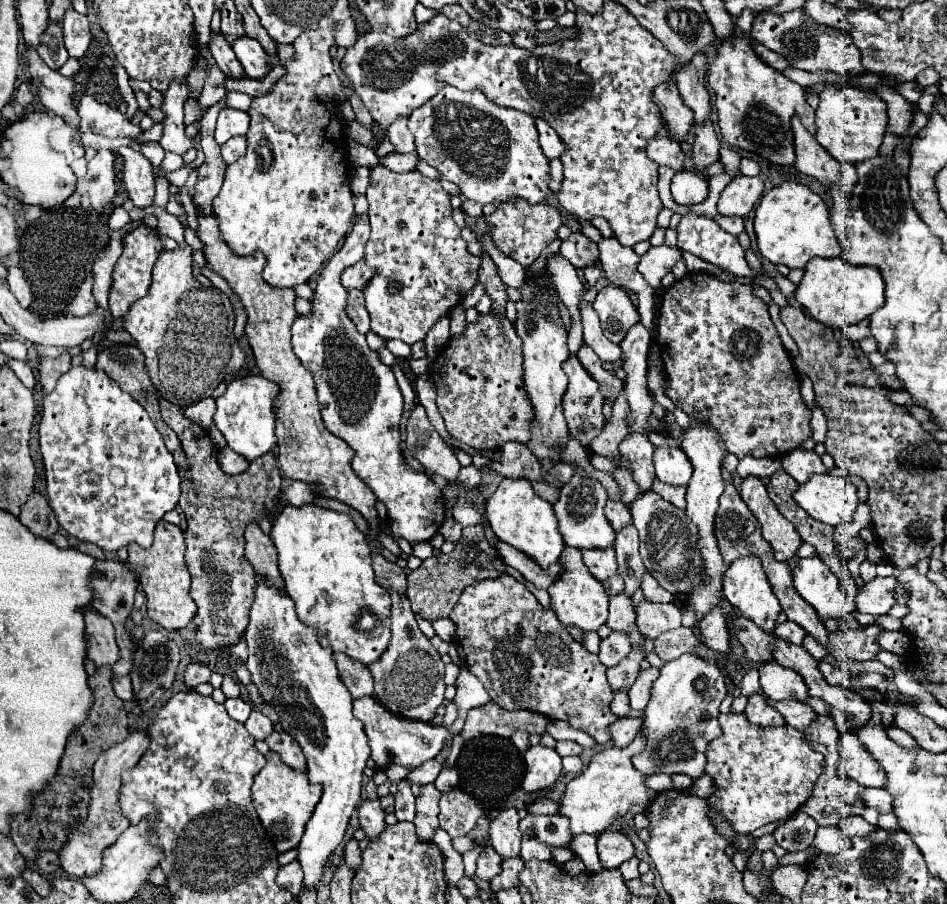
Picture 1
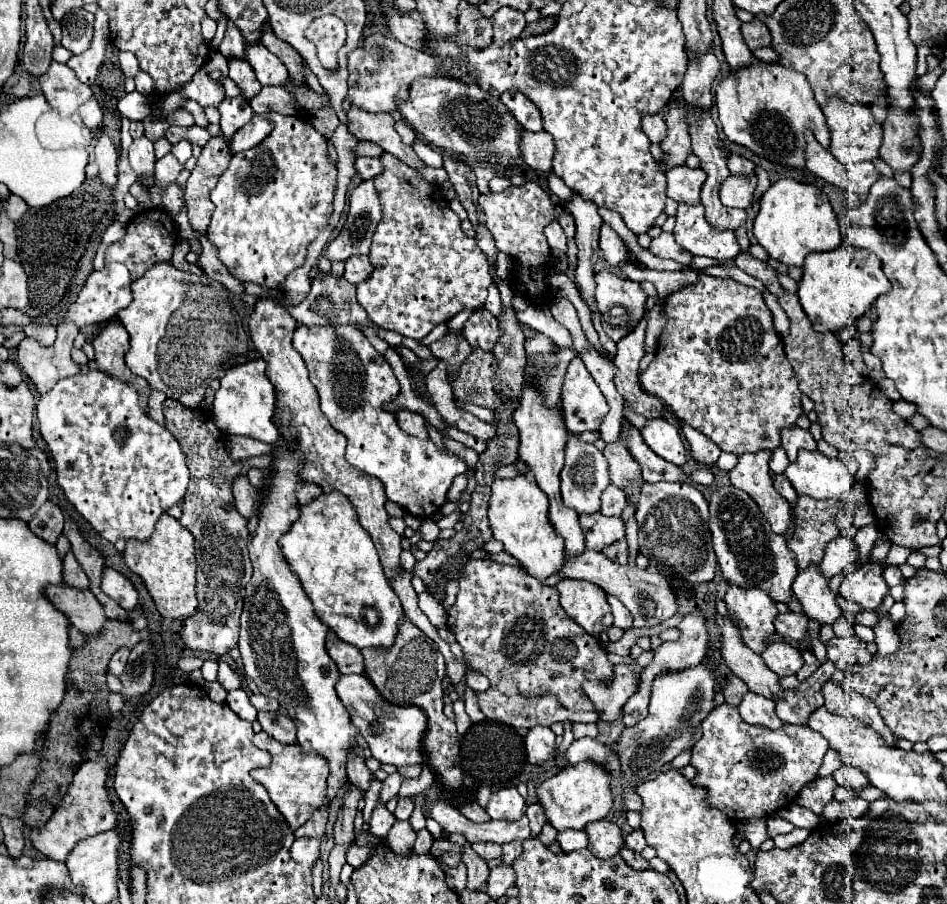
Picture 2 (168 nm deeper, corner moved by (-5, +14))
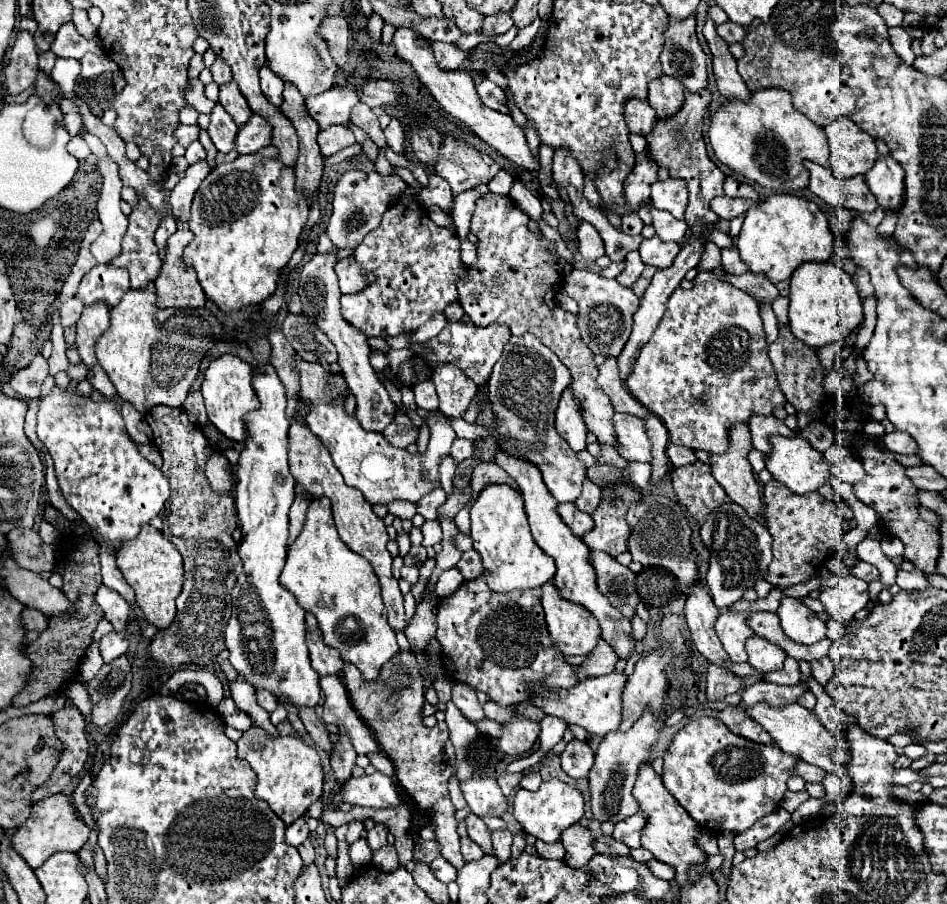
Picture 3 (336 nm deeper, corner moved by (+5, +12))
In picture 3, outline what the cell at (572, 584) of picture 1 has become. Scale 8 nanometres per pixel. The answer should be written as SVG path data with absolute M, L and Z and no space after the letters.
M554 583L542 585L542 607L544 607L550 637L556 641L556 645L564 655L588 655L596 647L596 641L600 637L600 625L596 623L596 617L584 611L580 603L572 603L564 599L560 595L560 589L554 587Z

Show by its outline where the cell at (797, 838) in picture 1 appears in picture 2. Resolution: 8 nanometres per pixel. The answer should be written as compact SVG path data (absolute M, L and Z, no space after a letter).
M768 817L766 819L766 825L768 825L768 837L774 839L776 835L784 835L784 833L790 833L794 829L794 825L786 819L780 819L780 817Z

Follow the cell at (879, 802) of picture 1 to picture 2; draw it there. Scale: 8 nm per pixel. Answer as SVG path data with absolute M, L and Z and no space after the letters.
M846 765L840 767L838 771L834 771L832 773L832 779L838 785L844 785L848 789L862 789L862 787L868 785L866 777L862 777L862 773L858 773L858 769L846 769Z

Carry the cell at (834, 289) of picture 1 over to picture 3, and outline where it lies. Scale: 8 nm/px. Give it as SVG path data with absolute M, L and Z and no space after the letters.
M832 261L802 263L790 277L790 329L808 347L818 349L832 341L846 339L862 323L862 301L848 273Z

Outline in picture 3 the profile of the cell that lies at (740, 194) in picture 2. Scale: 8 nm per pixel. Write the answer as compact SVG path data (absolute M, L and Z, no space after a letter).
M726 195L716 197L716 199L712 199L712 203L710 203L712 211L714 211L720 219L728 219L728 221L734 219L736 215L746 213L746 211L750 209L750 205L752 205L752 201L748 201L748 199L728 199Z

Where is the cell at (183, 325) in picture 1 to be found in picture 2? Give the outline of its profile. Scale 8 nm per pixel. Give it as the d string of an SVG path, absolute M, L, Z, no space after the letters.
M172 263L152 265L150 271L144 273L144 277L132 283L134 299L126 309L118 313L118 319L130 335L130 347L124 355L128 369L134 375L144 377L152 389L162 391L166 397L176 399L186 407L198 407L204 399L206 387L220 377L222 363L234 355L242 355L248 351L248 335L230 303L228 291L222 285L186 283L184 275L188 273L176 269Z

